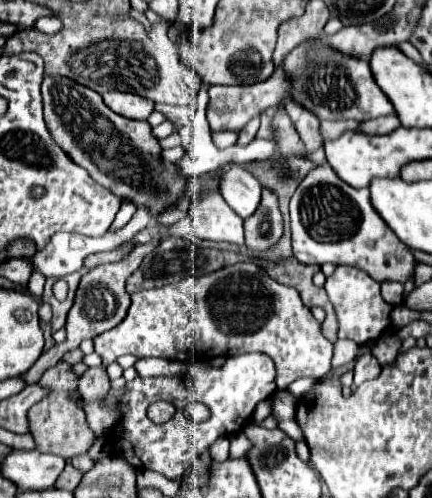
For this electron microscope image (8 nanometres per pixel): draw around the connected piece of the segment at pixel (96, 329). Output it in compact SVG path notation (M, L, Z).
M157 242L153 244L147 244L147 246L137 246L133 248L123 260L119 260L117 264L101 264L101 266L95 266L91 272L87 272L83 278L81 278L81 284L79 284L79 290L77 290L77 296L75 296L75 304L73 308L69 310L69 316L67 316L67 324L65 324L65 330L67 330L67 340L63 344L55 344L49 352L43 352L41 358L35 362L35 366L29 368L29 372L25 372L21 378L25 384L37 384L41 374L53 366L57 360L61 360L61 356L69 350L75 350L79 348L79 344L87 338L95 338L111 328L117 326L117 322L121 322L125 316L127 316L127 310L129 310L129 294L125 292L125 280L127 276L137 270L137 266L141 264L143 256L153 250L157 246Z

